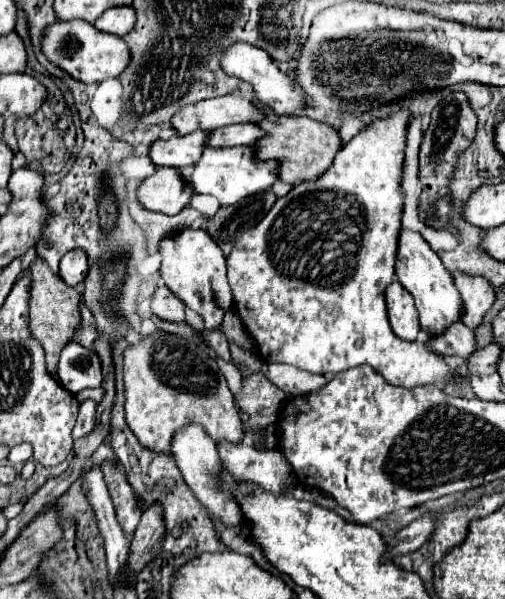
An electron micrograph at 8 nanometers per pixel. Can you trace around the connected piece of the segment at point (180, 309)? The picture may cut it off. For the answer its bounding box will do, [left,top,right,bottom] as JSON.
[152,284,184,322]

